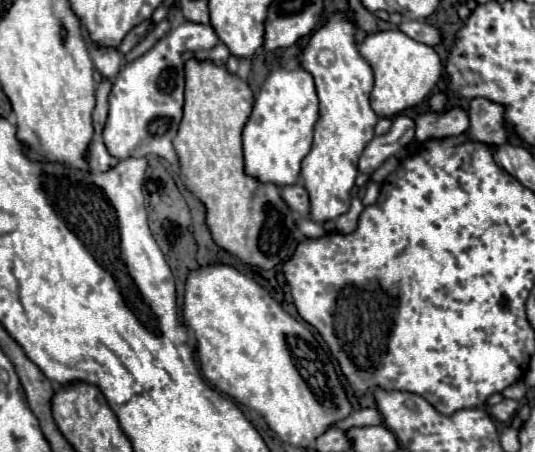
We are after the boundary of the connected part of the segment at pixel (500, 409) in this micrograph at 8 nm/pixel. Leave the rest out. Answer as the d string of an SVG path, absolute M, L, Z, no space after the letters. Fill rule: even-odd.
M501 400L499 404L495 404L495 406L489 410L489 414L491 414L497 422L507 422L507 420L513 418L515 410L517 410L517 402L515 402L515 400Z

